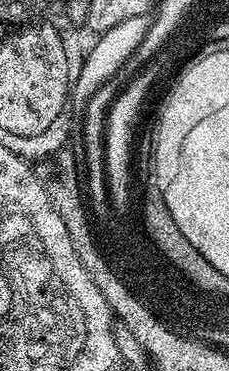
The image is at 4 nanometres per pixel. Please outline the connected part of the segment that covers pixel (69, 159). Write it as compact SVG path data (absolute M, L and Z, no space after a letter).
M65 148L37 161L34 166L35 172L40 177L42 188L46 188L46 196L50 196L50 204L54 204L54 212L62 216L62 224L66 224L66 232L70 232L70 244L74 244L74 252L78 252L78 260L82 260L82 268L90 272L94 284L98 284L102 296L106 296L106 304L111 308L113 315L119 322L126 324L130 332L134 332L134 340L142 344L147 354L154 352L154 322L152 318L148 318L148 310L144 310L144 306L140 306L140 302L136 302L136 298L132 298L132 294L128 294L128 290L124 290L124 286L120 286L120 282L116 282L116 278L112 278L108 270L104 270L104 262L96 258L96 250L93 249L92 240L88 235L92 222L89 207L86 205L86 194L82 189L82 166L77 155L75 158L70 150Z

